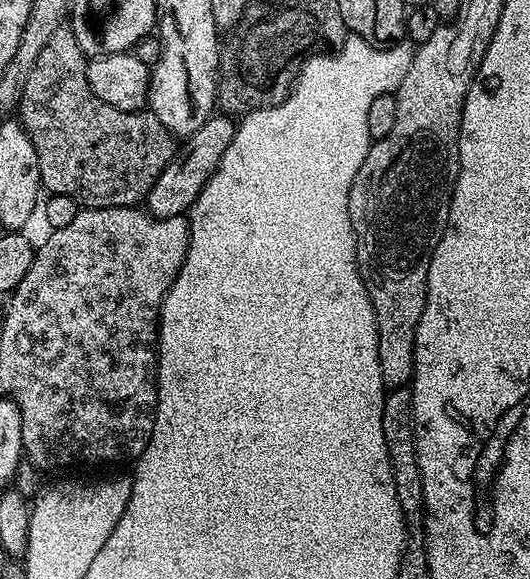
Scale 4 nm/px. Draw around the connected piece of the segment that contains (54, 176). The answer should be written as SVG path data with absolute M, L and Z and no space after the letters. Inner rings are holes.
M69 37L62 38L59 42L51 41L48 46L49 52L43 53L41 56L40 64L37 65L34 71L30 74L27 84L22 92L22 100L20 105L20 121L26 130L26 134L32 140L32 144L36 148L37 168L42 177L42 186L49 191L50 194L69 194L77 196L79 199L87 198L87 203L97 204L98 206L128 206L133 207L135 204L149 195L150 189L154 187L156 179L162 175L162 169L166 167L166 163L172 157L170 151L171 135L162 127L160 120L154 115L153 112L135 112L132 110L118 110L115 106L109 106L106 102L102 101L97 96L91 96L89 93L82 94L82 86L84 90L84 78L81 73L73 74L70 71L70 58L64 51L72 46Z

